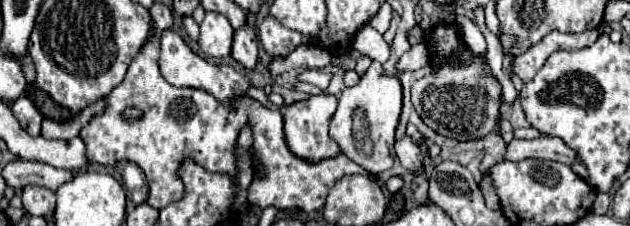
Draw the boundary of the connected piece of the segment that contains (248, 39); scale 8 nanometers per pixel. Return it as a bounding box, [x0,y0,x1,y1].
[231,26,257,70]

